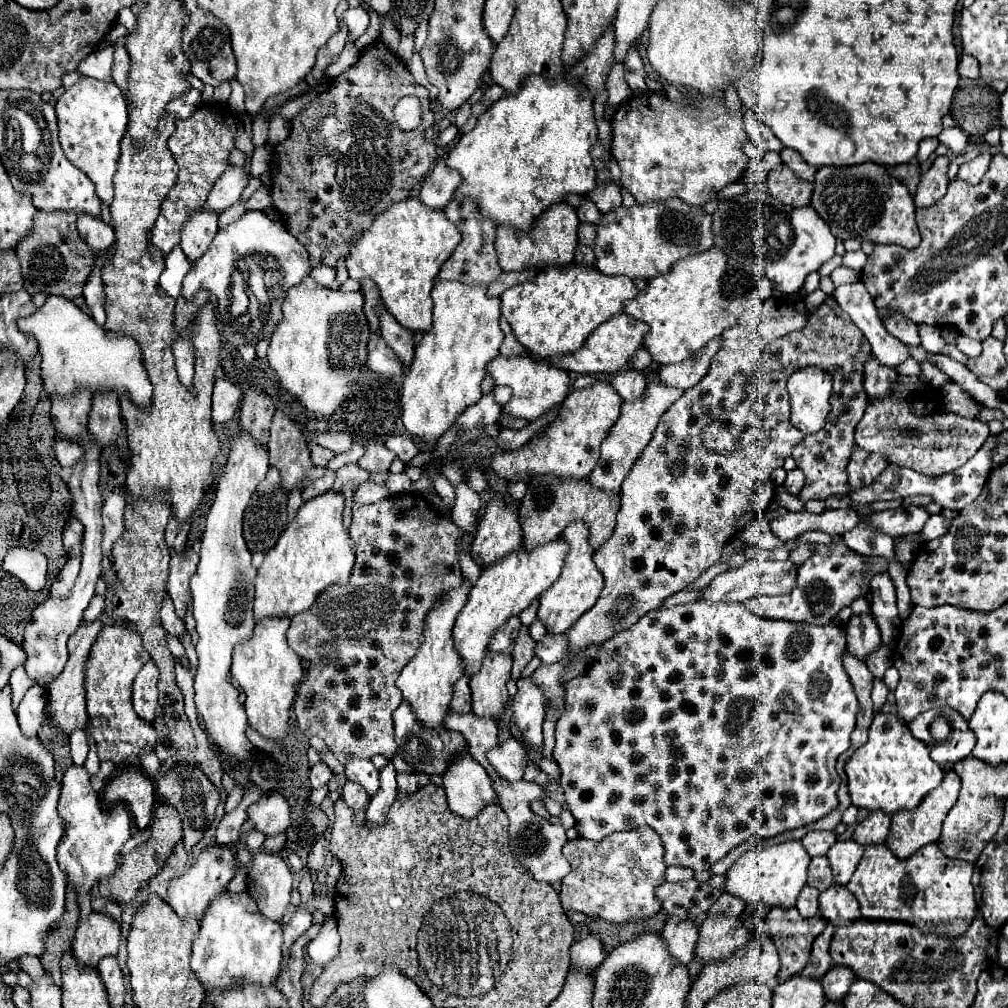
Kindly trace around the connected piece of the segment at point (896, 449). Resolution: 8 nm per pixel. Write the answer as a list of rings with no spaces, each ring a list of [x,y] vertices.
[[[896,389],[884,401],[868,403],[866,413],[856,427],[856,447],[862,449],[862,451],[868,451],[868,453],[882,453],[890,463],[914,469],[914,471],[918,471],[926,477],[940,477],[940,475],[946,475],[946,473],[954,473],[972,455],[976,455],[976,451],[984,445],[988,435],[990,435],[990,429],[988,429],[986,423],[970,421],[970,419],[964,419],[956,413],[942,411],[942,413],[936,413],[936,415],[930,415],[930,417],[924,417],[924,419],[916,417],[906,407],[906,395],[900,395],[900,389]]]

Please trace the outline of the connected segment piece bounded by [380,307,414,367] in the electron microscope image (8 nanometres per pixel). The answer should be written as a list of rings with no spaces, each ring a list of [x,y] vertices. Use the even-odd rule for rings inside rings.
[[[384,307],[380,309],[380,329],[382,339],[394,349],[400,363],[404,367],[410,367],[414,359],[414,333],[400,327],[400,323],[396,323],[396,319]]]

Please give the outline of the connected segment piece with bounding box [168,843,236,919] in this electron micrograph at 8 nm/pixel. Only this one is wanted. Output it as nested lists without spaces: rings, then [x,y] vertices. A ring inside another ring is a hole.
[[[214,843],[212,847],[206,847],[196,861],[192,863],[192,867],[180,875],[180,877],[172,877],[168,883],[168,905],[180,915],[180,917],[196,917],[200,919],[208,907],[208,903],[226,889],[228,881],[234,877],[236,873],[236,857],[230,851],[230,847],[220,847],[218,843]]]

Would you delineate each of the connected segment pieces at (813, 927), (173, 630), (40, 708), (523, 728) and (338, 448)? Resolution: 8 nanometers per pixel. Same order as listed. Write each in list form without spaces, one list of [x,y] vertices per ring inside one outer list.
[[[776,907],[766,915],[766,931],[772,935],[780,951],[780,975],[778,979],[788,979],[794,973],[800,973],[808,961],[812,941],[826,927],[824,919],[812,917],[804,919],[796,907]]]
[[[164,595],[164,603],[162,603],[162,609],[160,609],[160,621],[162,621],[164,629],[170,635],[182,637],[182,633],[184,633],[184,621],[176,617],[174,607],[172,607],[172,599],[168,595]]]
[[[40,685],[30,687],[16,711],[18,723],[20,723],[24,735],[32,737],[38,733],[40,723],[44,721],[44,707],[46,707],[46,689]]]
[[[518,679],[518,693],[510,701],[510,719],[520,731],[520,739],[530,749],[542,749],[542,721],[544,721],[544,695],[526,679]]]
[[[314,431],[312,435],[312,443],[320,445],[320,447],[328,447],[334,453],[342,453],[348,451],[352,445],[352,439],[348,433],[334,433],[334,431]]]

